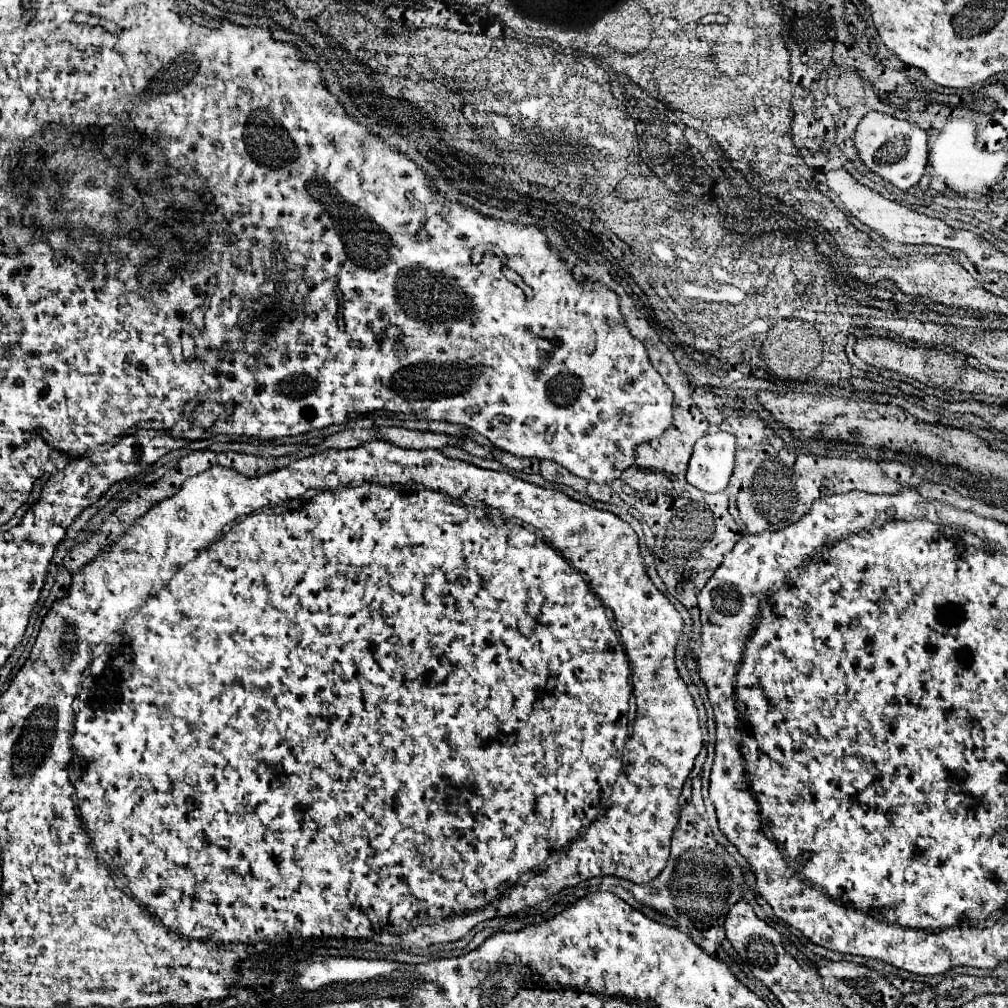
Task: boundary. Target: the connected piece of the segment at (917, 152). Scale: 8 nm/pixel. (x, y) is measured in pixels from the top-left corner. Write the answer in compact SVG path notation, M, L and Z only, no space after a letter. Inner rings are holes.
M877 111L865 115L855 133L855 147L859 151L859 159L873 173L879 173L883 179L891 181L901 191L907 191L909 187L921 181L927 169L927 155L929 155L927 143L929 143L929 135L919 125Z

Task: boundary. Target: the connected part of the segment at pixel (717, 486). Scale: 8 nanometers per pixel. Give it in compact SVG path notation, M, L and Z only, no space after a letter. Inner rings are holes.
M721 429L707 431L693 449L687 481L707 493L717 493L727 487L735 467L737 439Z

